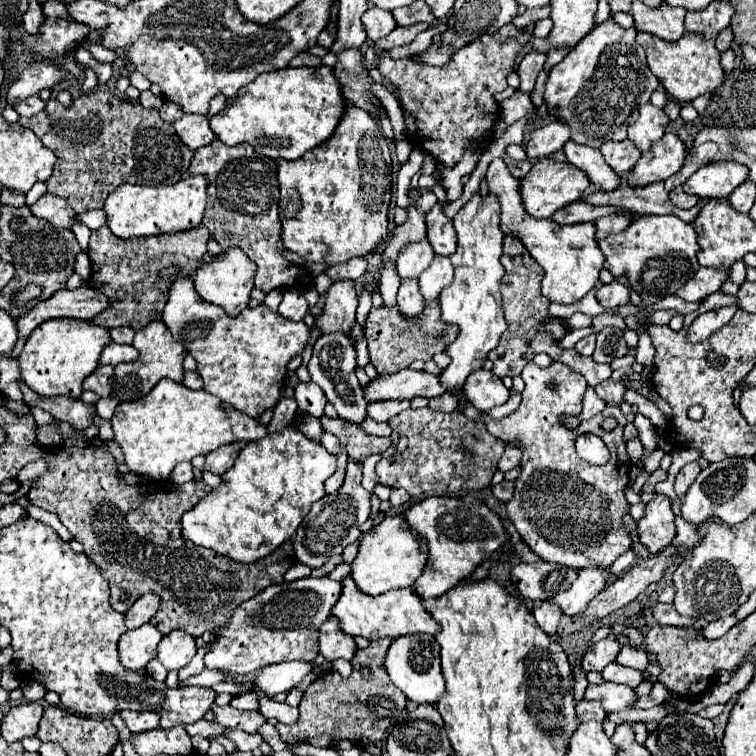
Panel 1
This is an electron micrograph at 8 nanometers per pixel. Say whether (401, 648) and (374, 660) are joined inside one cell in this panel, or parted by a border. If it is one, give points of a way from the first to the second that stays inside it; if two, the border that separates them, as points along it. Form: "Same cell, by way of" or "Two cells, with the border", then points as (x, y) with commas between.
Two cells, with the border (393, 641), (392, 645), (390, 646), (390, 649), (387, 649), (385, 661), (386, 670), (388, 671), (391, 683), (394, 683), (408, 697), (408, 700)

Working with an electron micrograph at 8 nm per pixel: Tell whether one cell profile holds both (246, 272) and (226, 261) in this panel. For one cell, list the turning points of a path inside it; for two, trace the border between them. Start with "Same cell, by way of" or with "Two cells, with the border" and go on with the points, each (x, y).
Same cell, by way of (237, 262)

